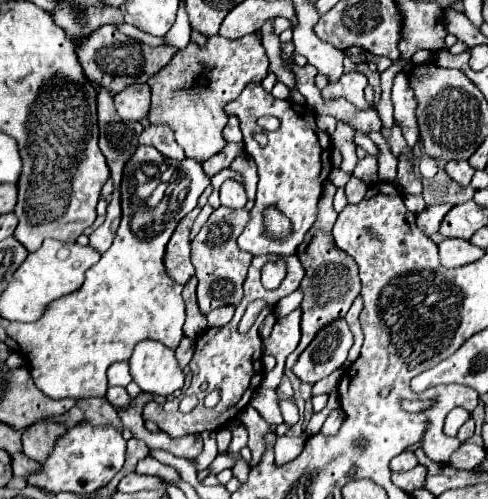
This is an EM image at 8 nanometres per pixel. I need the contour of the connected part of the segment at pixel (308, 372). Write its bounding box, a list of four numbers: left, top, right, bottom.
[292,320,354,384]

